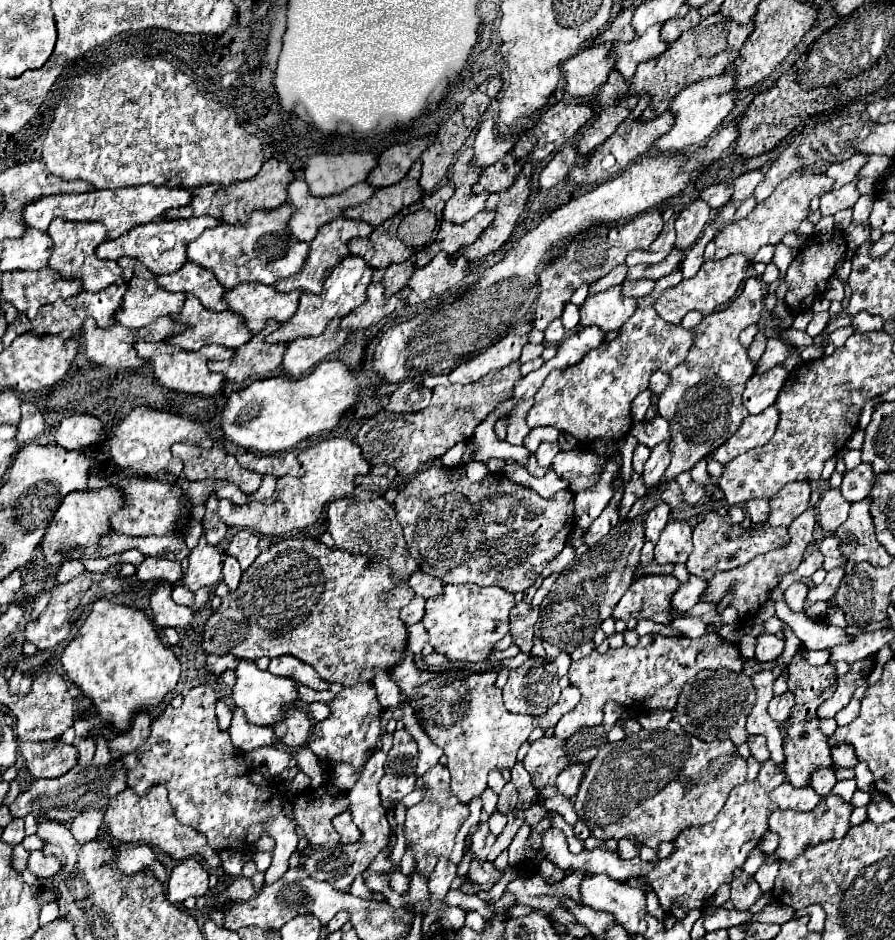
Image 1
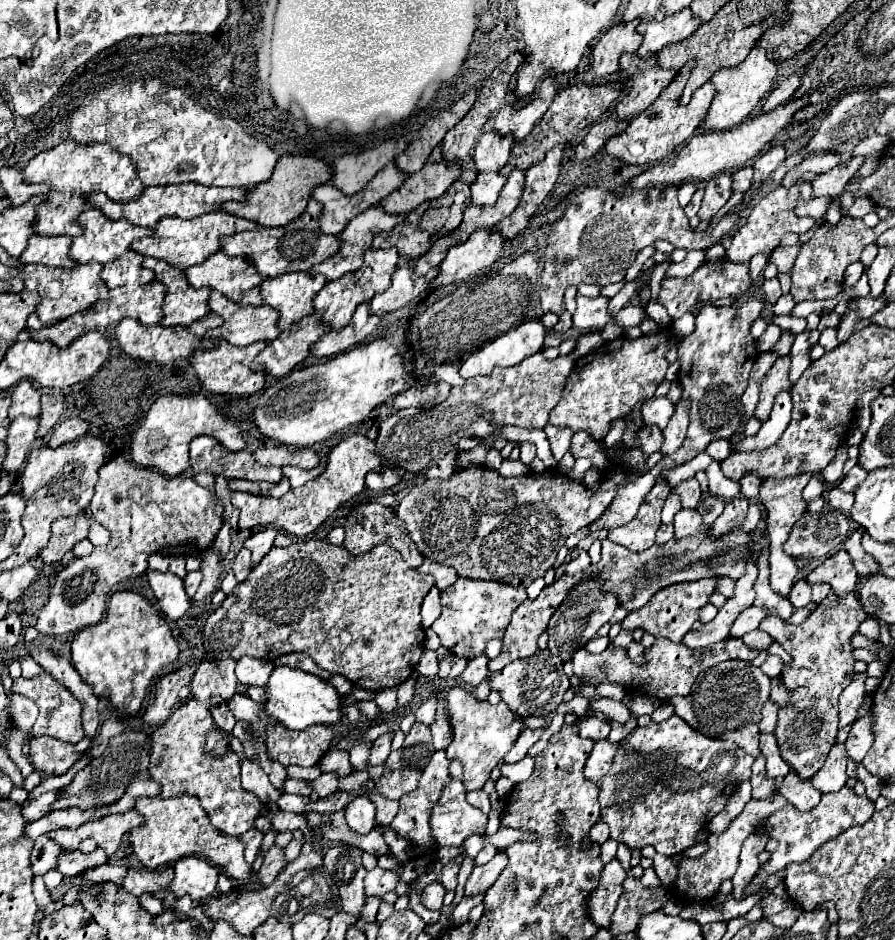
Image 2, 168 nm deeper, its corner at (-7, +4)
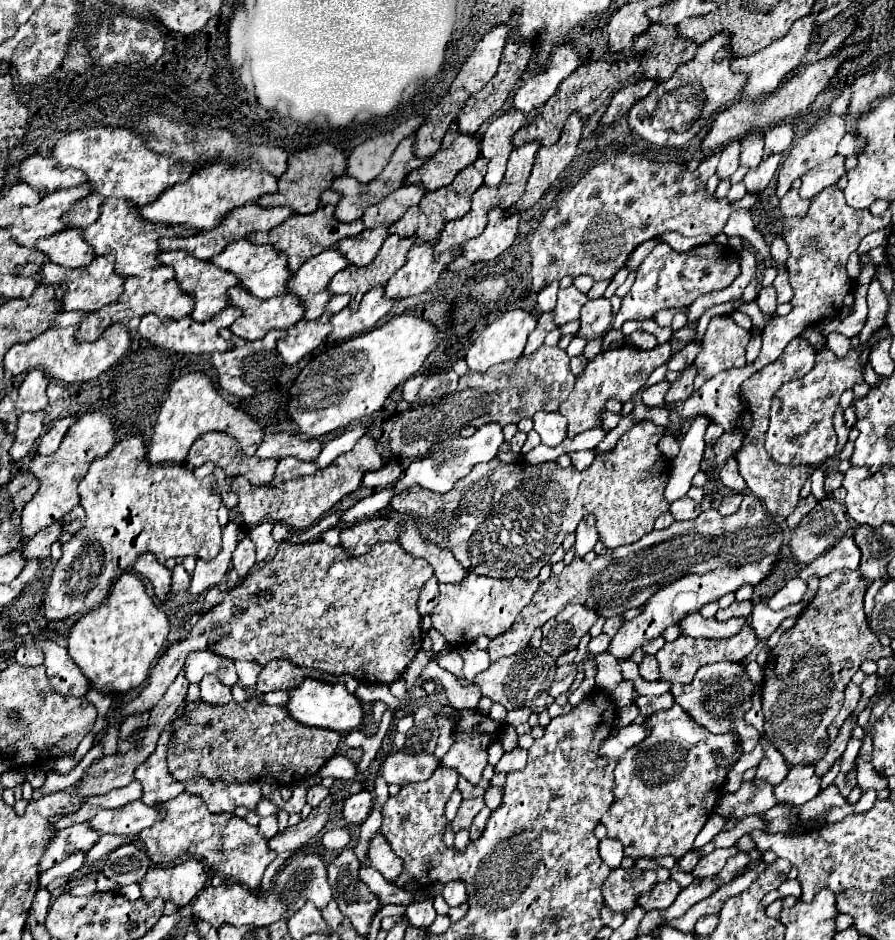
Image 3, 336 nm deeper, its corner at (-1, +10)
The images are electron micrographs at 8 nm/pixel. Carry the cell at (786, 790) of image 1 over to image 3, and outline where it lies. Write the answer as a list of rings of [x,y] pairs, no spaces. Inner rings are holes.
[[[814,765],[790,767],[788,777],[774,787],[778,803],[790,803],[800,807],[820,793],[820,777],[814,773]]]

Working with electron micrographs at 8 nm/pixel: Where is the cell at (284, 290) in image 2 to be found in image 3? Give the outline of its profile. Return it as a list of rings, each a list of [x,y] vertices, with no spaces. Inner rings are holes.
[[[326,249],[324,253],[306,261],[292,277],[288,291],[304,301],[304,319],[320,319],[330,301],[328,283],[332,277],[346,269],[350,261],[338,249]]]

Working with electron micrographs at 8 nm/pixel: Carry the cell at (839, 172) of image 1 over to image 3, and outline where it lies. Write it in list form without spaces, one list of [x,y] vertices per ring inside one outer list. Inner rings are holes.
[[[834,155],[832,159],[824,161],[822,165],[816,165],[802,177],[802,187],[800,187],[800,197],[802,199],[812,199],[820,191],[824,191],[830,185],[836,185],[838,179],[846,173],[844,169],[844,157]]]

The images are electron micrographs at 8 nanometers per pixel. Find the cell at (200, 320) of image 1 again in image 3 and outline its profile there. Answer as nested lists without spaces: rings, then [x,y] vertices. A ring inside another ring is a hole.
[[[242,285],[230,289],[228,293],[232,297],[232,305],[244,311],[244,315],[234,321],[232,333],[248,341],[262,339],[272,329],[288,329],[304,317],[304,305],[292,293],[272,299],[258,299]]]

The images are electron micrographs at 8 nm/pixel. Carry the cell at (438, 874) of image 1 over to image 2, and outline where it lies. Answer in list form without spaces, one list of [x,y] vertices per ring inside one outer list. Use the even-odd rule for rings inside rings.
[[[434,881],[434,883],[424,887],[424,891],[422,891],[422,905],[428,907],[428,909],[438,909],[440,911],[444,895],[446,895],[446,887],[442,883]]]

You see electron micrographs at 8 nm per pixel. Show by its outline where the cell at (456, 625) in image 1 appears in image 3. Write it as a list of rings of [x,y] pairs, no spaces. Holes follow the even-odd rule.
[[[470,573],[460,585],[440,585],[440,601],[432,609],[432,627],[438,629],[444,639],[456,647],[468,647],[478,635],[494,639],[514,625],[516,615],[532,601],[536,589],[538,579],[492,579]]]

